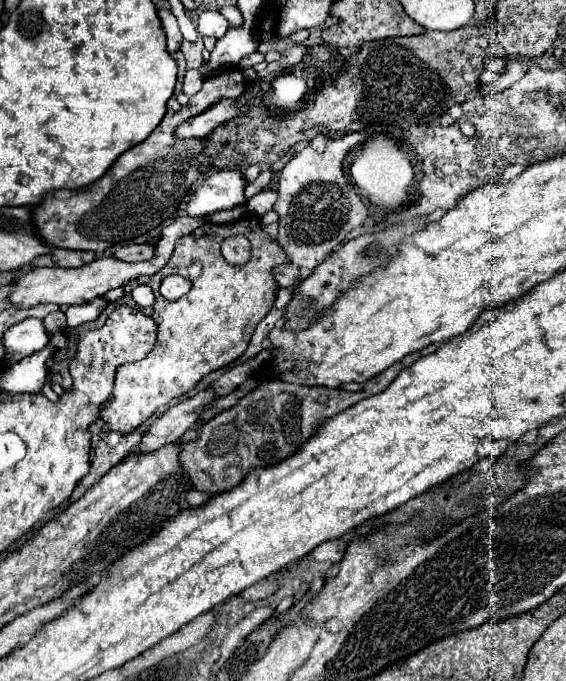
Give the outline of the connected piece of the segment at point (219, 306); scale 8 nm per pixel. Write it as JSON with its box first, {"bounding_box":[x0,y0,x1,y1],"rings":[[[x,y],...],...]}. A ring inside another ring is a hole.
{"bounding_box":[101,213,287,435],"rings":[[[247,213],[241,221],[229,225],[205,223],[191,235],[179,239],[163,271],[151,277],[137,277],[137,285],[145,283],[155,293],[157,303],[145,313],[159,323],[159,335],[153,351],[143,361],[127,363],[117,369],[113,395],[101,413],[101,419],[109,431],[117,431],[121,435],[133,433],[159,407],[179,399],[191,391],[205,375],[227,367],[237,357],[241,357],[257,323],[271,311],[275,303],[277,283],[271,277],[271,269],[285,261],[287,257],[283,249],[267,233],[263,233],[259,217]],[[231,235],[245,235],[251,241],[253,257],[243,267],[229,265],[221,255],[221,241]],[[167,275],[187,277],[193,283],[191,291],[177,301],[163,299],[159,295],[159,285]]]}

